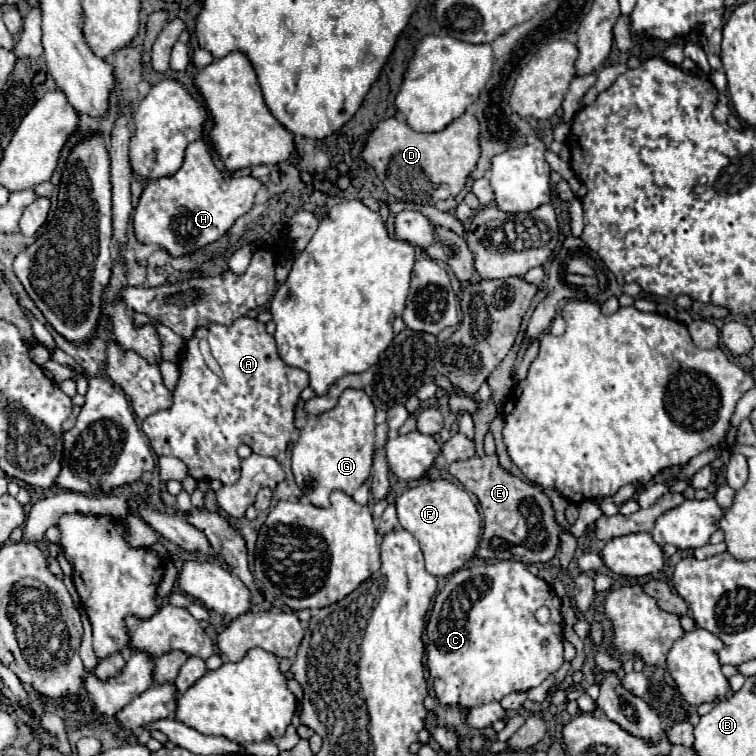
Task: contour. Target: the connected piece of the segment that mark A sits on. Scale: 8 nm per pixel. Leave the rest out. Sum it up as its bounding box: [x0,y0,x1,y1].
[141,317,309,483]

